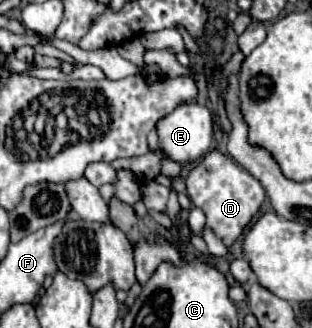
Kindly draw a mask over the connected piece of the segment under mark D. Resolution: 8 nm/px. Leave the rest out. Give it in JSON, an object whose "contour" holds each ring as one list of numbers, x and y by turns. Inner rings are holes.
{"contour":[[218,149,202,157,202,161,188,173,186,189,192,205,200,207,206,213,206,225,230,247,258,213,260,205,266,199,266,191,244,167,234,163,230,157]]}

